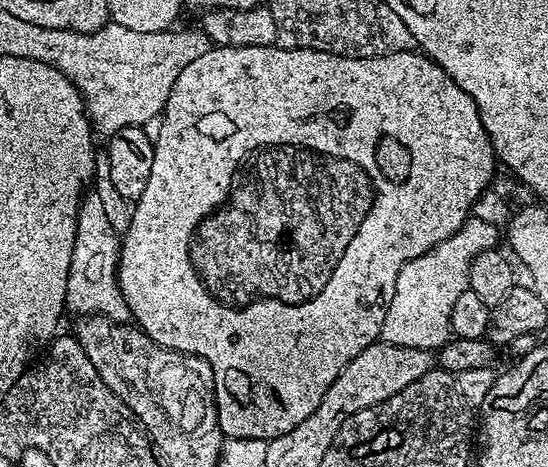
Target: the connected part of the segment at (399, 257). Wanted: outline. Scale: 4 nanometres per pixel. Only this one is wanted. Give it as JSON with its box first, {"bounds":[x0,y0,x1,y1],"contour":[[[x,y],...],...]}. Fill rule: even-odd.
{"bounds":[116,44,498,442],"contour":[[[275,44],[275,45],[267,45],[267,46],[266,46],[266,47],[222,47],[222,46],[221,46],[221,45],[218,45],[218,46],[215,46],[215,47],[210,47],[210,48],[208,48],[208,50],[207,50],[207,51],[206,51],[206,55],[198,55],[198,59],[194,59],[194,63],[189,63],[189,65],[187,65],[187,66],[186,66],[186,67],[182,67],[182,75],[178,75],[178,79],[174,79],[174,87],[173,87],[173,88],[172,88],[172,90],[171,90],[171,91],[170,91],[170,99],[166,99],[166,103],[165,103],[165,104],[164,104],[164,111],[163,111],[163,114],[162,114],[162,120],[161,120],[161,121],[160,121],[160,122],[159,122],[159,125],[160,125],[160,124],[161,124],[161,125],[160,125],[160,130],[158,130],[158,131],[157,131],[157,133],[154,133],[154,144],[155,144],[155,147],[156,147],[156,150],[155,150],[155,151],[154,151],[154,167],[150,167],[150,179],[149,179],[149,180],[148,180],[148,182],[147,182],[147,183],[146,183],[146,191],[142,191],[142,195],[141,195],[141,196],[140,196],[140,197],[139,197],[139,198],[138,198],[138,200],[137,200],[137,201],[135,201],[135,202],[134,202],[134,208],[133,208],[133,209],[136,209],[136,210],[134,210],[134,211],[133,211],[133,213],[132,213],[132,217],[131,217],[131,216],[129,216],[129,217],[128,217],[128,218],[127,218],[127,223],[128,223],[128,230],[127,230],[127,231],[126,231],[126,232],[124,232],[124,234],[123,234],[123,235],[122,235],[122,240],[121,240],[121,242],[120,242],[120,265],[119,265],[119,266],[118,266],[118,267],[117,267],[117,268],[116,268],[116,278],[118,278],[118,279],[119,279],[119,281],[120,281],[120,290],[121,290],[121,291],[122,291],[122,295],[123,295],[123,296],[124,296],[124,298],[125,298],[125,299],[126,299],[126,303],[127,303],[127,304],[128,304],[128,311],[129,311],[129,314],[130,314],[130,317],[131,317],[131,320],[132,320],[132,321],[133,321],[133,322],[135,322],[135,324],[136,324],[136,325],[137,325],[137,326],[139,326],[139,328],[141,328],[141,329],[143,329],[143,331],[144,331],[144,333],[145,333],[145,334],[146,334],[146,335],[150,335],[150,339],[154,339],[154,340],[155,340],[155,341],[156,341],[156,342],[158,342],[158,343],[159,343],[159,344],[160,344],[160,345],[165,345],[165,346],[166,346],[166,347],[167,347],[167,349],[177,349],[177,350],[178,350],[178,352],[180,352],[180,353],[188,353],[188,354],[189,354],[189,355],[191,355],[191,357],[203,357],[203,358],[204,358],[204,361],[205,361],[205,362],[206,362],[206,363],[210,363],[210,367],[211,367],[211,368],[212,368],[212,371],[213,371],[213,374],[214,374],[214,388],[215,388],[215,391],[216,391],[216,412],[217,412],[217,414],[218,414],[218,429],[219,429],[219,432],[220,432],[220,433],[221,433],[221,434],[223,434],[223,436],[224,436],[224,437],[225,437],[225,438],[228,438],[228,439],[231,439],[231,438],[233,438],[233,437],[237,437],[237,438],[238,438],[238,439],[258,439],[258,440],[259,440],[259,441],[266,441],[266,442],[269,442],[269,441],[272,441],[272,440],[273,440],[273,439],[274,439],[274,438],[276,438],[276,437],[277,437],[277,436],[278,436],[278,435],[286,435],[286,431],[290,431],[290,430],[291,430],[291,429],[293,429],[293,428],[294,428],[294,427],[298,427],[298,423],[302,423],[302,419],[306,419],[306,415],[311,415],[311,413],[312,413],[312,412],[314,412],[314,407],[318,407],[318,403],[322,403],[322,395],[326,395],[326,391],[327,391],[327,390],[328,390],[328,388],[329,388],[329,387],[330,387],[330,383],[334,383],[334,379],[338,379],[338,375],[339,375],[339,374],[340,374],[340,373],[341,373],[341,371],[343,371],[343,369],[344,369],[344,368],[345,368],[345,367],[346,367],[346,363],[350,363],[350,359],[354,359],[354,358],[355,358],[355,357],[356,357],[356,356],[357,356],[357,355],[358,355],[358,354],[359,354],[359,353],[360,353],[360,352],[361,352],[361,351],[362,351],[362,350],[364,350],[364,349],[365,349],[365,348],[366,348],[366,347],[370,347],[370,346],[371,346],[371,345],[374,345],[374,344],[377,344],[377,341],[378,341],[378,338],[379,338],[379,336],[380,336],[380,328],[381,328],[381,327],[382,327],[382,323],[383,323],[383,322],[384,322],[384,320],[385,320],[385,319],[386,319],[386,311],[387,311],[387,310],[388,310],[388,304],[389,304],[389,303],[390,303],[390,299],[391,299],[391,298],[392,298],[392,296],[393,296],[393,295],[394,295],[394,283],[398,283],[398,271],[402,271],[402,267],[403,267],[403,266],[404,266],[404,264],[406,264],[406,263],[407,263],[407,261],[409,261],[409,260],[410,260],[410,259],[418,259],[418,255],[422,255],[422,254],[423,254],[423,253],[424,253],[424,252],[425,252],[425,251],[426,251],[426,250],[427,250],[427,249],[430,249],[430,248],[432,248],[432,246],[433,246],[433,245],[437,245],[437,244],[438,244],[438,243],[442,243],[442,239],[446,239],[446,238],[447,238],[447,237],[449,237],[449,236],[450,236],[450,235],[454,235],[454,231],[458,231],[458,227],[462,227],[462,223],[463,223],[463,222],[464,222],[464,220],[465,220],[465,219],[467,219],[467,217],[469,217],[469,215],[470,215],[470,210],[471,210],[471,208],[472,208],[472,204],[474,204],[474,203],[475,203],[475,201],[476,201],[476,200],[478,200],[478,199],[479,199],[479,197],[480,197],[480,195],[481,195],[481,193],[483,193],[483,192],[484,192],[484,190],[485,190],[485,189],[487,189],[487,188],[489,188],[489,186],[491,186],[491,185],[492,185],[492,184],[493,184],[493,182],[492,182],[492,176],[494,176],[494,175],[495,175],[495,173],[496,173],[496,169],[497,169],[497,170],[498,170],[498,162],[497,162],[497,160],[496,160],[496,152],[495,152],[495,151],[494,151],[494,147],[493,147],[493,146],[492,146],[492,144],[491,144],[491,143],[490,143],[490,135],[486,135],[486,127],[482,127],[482,119],[481,119],[481,118],[480,118],[480,116],[479,116],[479,115],[478,115],[478,107],[477,107],[477,106],[476,106],[476,104],[475,104],[475,103],[474,103],[474,99],[470,99],[470,95],[466,95],[466,91],[462,91],[462,87],[458,87],[458,83],[454,83],[454,79],[450,79],[450,75],[446,75],[446,71],[442,71],[442,67],[438,67],[438,63],[437,63],[437,62],[436,62],[436,61],[431,61],[431,59],[429,59],[429,57],[425,57],[425,56],[424,56],[424,54],[423,54],[423,52],[420,52],[420,51],[415,51],[415,52],[416,52],[416,53],[411,53],[411,51],[410,51],[410,50],[408,50],[408,49],[404,49],[404,50],[402,50],[402,51],[401,51],[401,53],[391,53],[391,51],[388,51],[388,52],[385,52],[385,53],[384,53],[384,54],[383,54],[383,55],[381,55],[381,56],[378,56],[378,57],[339,57],[339,56],[338,56],[338,55],[334,55],[334,54],[333,54],[333,53],[315,53],[315,52],[314,52],[314,50],[312,50],[312,49],[282,49],[282,48],[280,48],[280,46],[279,46],[279,45],[277,45],[277,44]]]}

